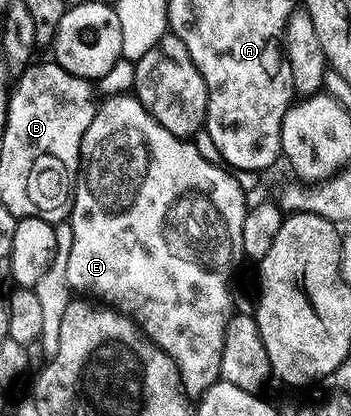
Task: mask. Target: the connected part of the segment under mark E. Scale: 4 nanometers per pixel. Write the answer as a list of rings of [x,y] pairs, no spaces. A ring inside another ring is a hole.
[[[135,95],[112,96],[109,100],[99,101],[90,126],[86,126],[86,134],[82,134],[80,147],[80,174],[76,184],[74,199],[70,205],[70,221],[73,228],[70,258],[67,263],[67,281],[71,291],[76,294],[87,294],[99,298],[105,305],[115,311],[123,312],[128,319],[150,337],[168,357],[175,362],[180,371],[184,393],[189,398],[198,398],[215,380],[220,379],[222,370],[222,342],[226,334],[228,319],[234,314],[232,296],[228,293],[228,283],[232,280],[232,271],[236,263],[244,256],[242,244],[243,220],[246,218],[249,205],[244,205],[246,192],[241,188],[227,167],[219,163],[211,164],[198,149],[192,145],[191,139],[170,134],[166,126],[162,126],[142,106]]]

